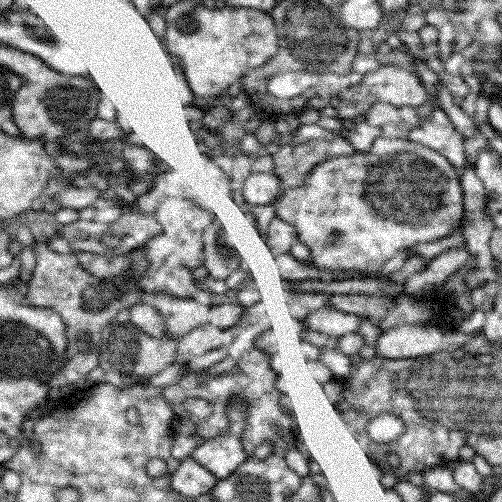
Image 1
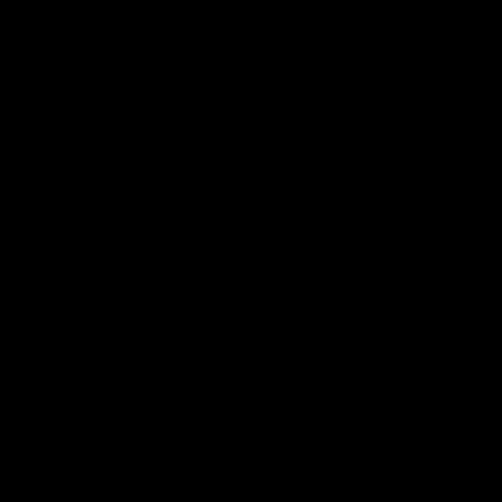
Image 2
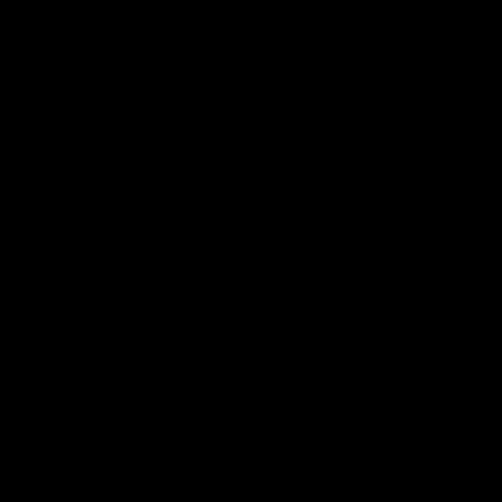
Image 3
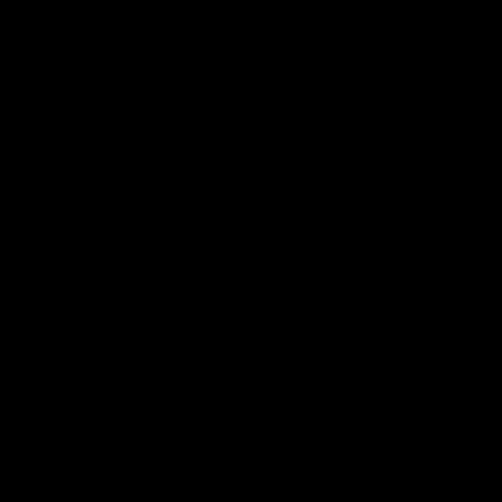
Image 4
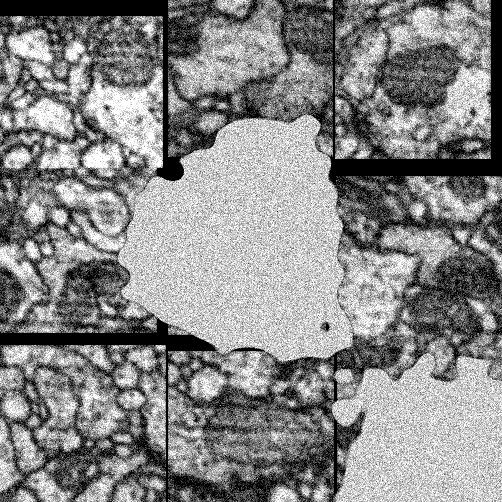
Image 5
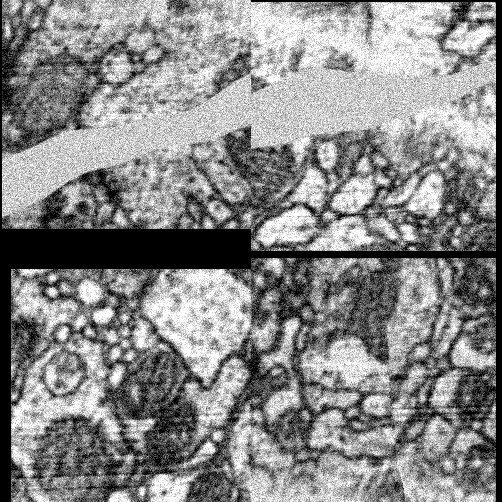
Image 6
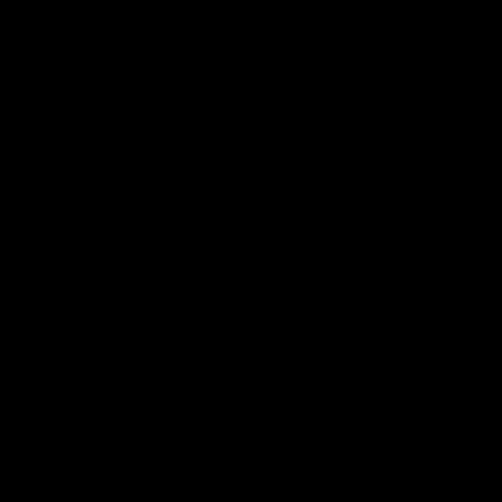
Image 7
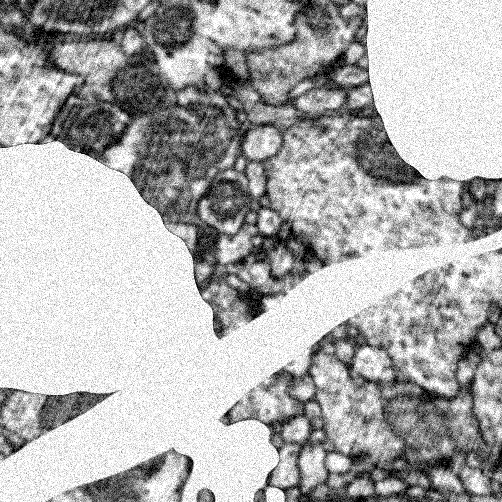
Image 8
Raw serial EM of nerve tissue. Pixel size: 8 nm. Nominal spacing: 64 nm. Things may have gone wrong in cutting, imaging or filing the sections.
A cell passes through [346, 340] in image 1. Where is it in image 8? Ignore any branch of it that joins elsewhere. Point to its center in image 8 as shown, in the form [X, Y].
[346, 353]

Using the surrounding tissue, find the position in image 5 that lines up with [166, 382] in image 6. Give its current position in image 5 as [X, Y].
[432, 298]

